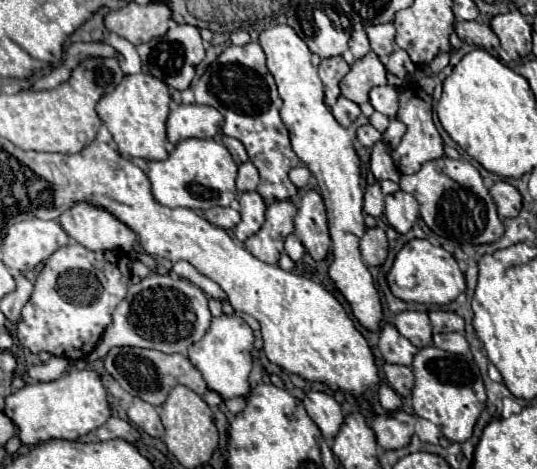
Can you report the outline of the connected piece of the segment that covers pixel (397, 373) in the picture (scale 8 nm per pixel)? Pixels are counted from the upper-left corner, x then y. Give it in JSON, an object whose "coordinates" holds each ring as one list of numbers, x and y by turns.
{"coordinates":[[384,365,384,375,386,375,386,383,404,399,410,397,412,393,412,385,414,385,414,375,410,371,410,367,402,367,402,365]]}

